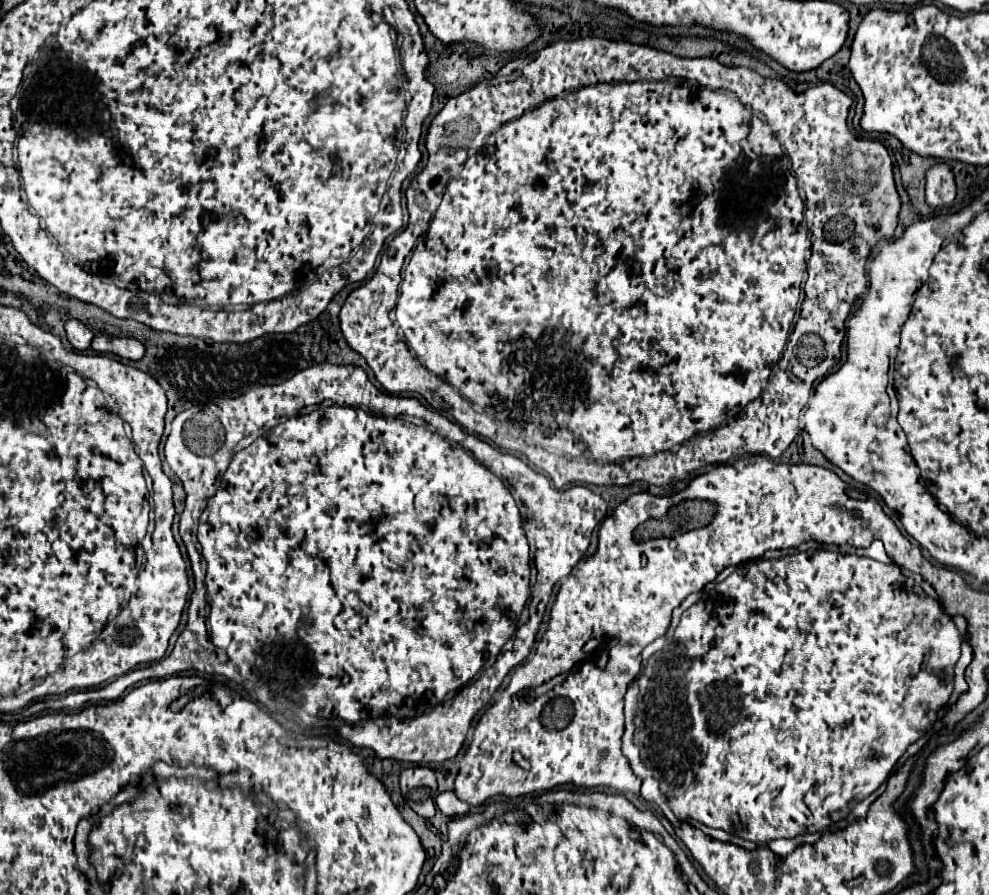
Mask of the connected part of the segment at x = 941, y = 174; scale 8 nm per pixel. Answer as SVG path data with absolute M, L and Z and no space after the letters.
M937 163L925 173L927 179L927 203L931 207L943 207L955 199L955 179L947 163Z

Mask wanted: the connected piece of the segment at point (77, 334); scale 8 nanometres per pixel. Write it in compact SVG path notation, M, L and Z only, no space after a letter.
M69 319L69 321L65 323L65 331L67 331L67 341L73 345L73 349L77 349L77 351L89 349L91 339L93 339L93 333L91 333L91 329L87 329L81 321Z

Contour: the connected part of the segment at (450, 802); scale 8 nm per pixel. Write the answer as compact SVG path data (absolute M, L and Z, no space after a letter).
M445 791L445 793L439 793L437 799L435 799L439 811L447 817L461 817L469 811L469 805L465 801L461 801L459 797L455 797L453 791Z

